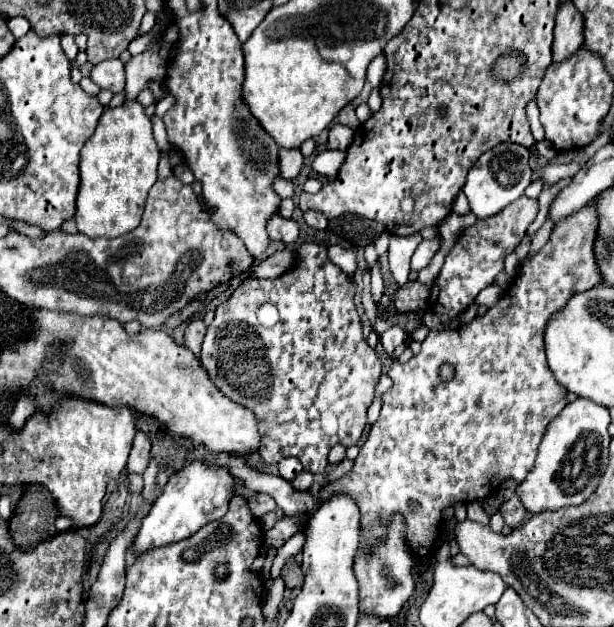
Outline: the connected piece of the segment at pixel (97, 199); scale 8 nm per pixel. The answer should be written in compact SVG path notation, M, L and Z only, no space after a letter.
M137 100L105 110L95 134L81 150L81 186L73 216L77 230L89 238L117 238L135 230L141 222L147 194L157 182L159 156L151 120Z

